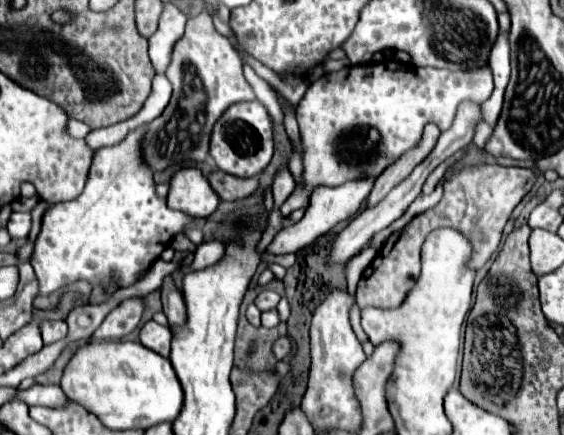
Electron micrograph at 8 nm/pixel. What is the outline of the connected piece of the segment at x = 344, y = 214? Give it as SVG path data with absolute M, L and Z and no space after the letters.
M363 177L363 179L347 181L347 183L339 185L339 187L319 187L319 189L315 189L315 193L311 195L311 205L309 205L307 213L303 215L303 219L297 221L295 225L291 225L291 227L281 229L281 231L273 237L273 241L267 245L265 253L269 253L269 255L297 253L297 251L301 251L303 247L309 247L313 241L317 241L321 235L325 235L329 229L333 229L333 227L339 225L341 221L351 219L351 217L361 209L361 205L365 203L365 199L369 197L369 193L371 193L371 189L373 189L373 181L375 181L375 179Z

